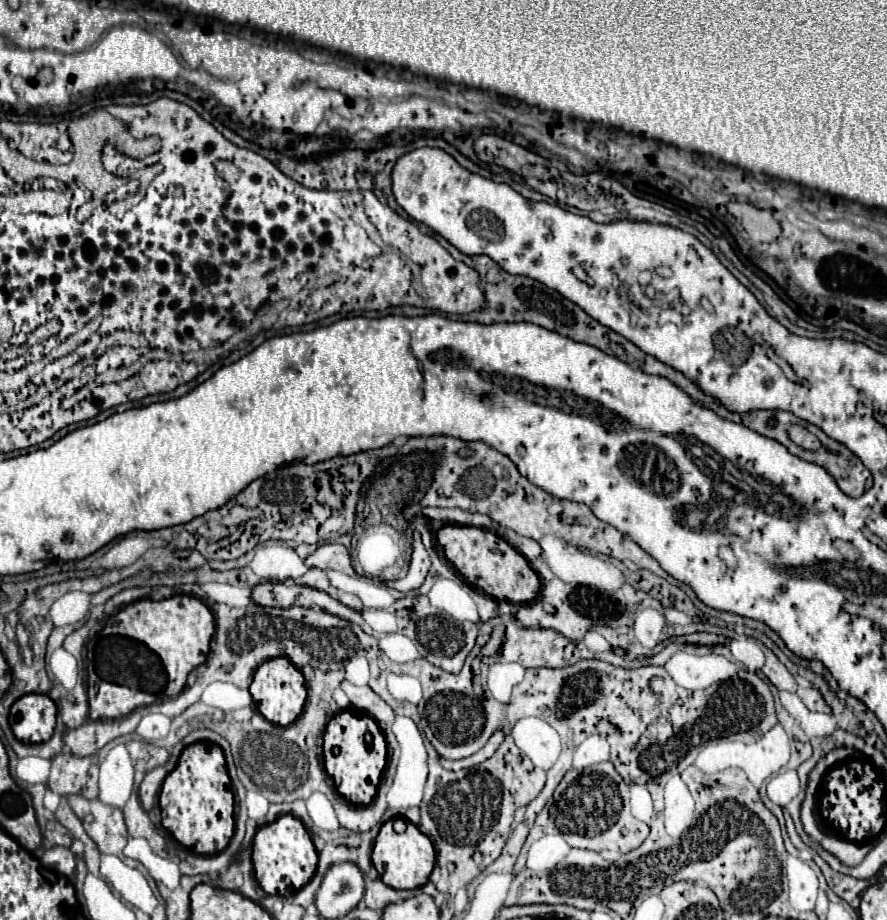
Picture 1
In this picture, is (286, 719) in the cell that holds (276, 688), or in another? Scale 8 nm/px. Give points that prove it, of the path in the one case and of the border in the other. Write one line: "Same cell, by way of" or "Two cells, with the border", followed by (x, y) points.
Same cell, by way of (286, 706)

